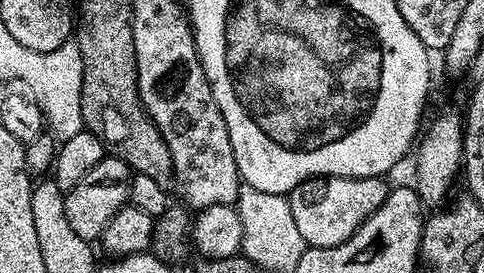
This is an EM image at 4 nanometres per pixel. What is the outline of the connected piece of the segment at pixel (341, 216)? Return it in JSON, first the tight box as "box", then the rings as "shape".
{"box":[289,176,389,248],"shape":[[[320,176],[306,178],[304,182],[297,184],[297,188],[291,190],[289,201],[293,208],[293,220],[308,247],[333,248],[349,240],[349,236],[353,236],[353,232],[357,232],[357,228],[361,228],[361,224],[365,224],[365,220],[369,220],[369,216],[373,216],[373,212],[377,212],[381,204],[385,204],[389,193],[387,181],[388,179],[383,176],[378,178]]]}

